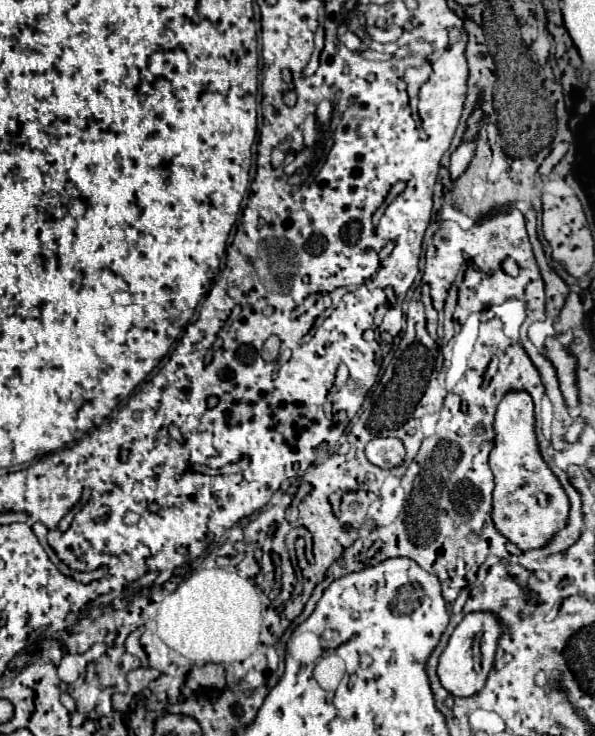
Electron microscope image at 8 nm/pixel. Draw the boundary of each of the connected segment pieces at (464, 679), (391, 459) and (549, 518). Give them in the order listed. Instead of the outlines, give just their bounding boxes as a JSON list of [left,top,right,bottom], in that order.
[[438,611,504,697],[366,437,406,469],[490,389,570,549]]

